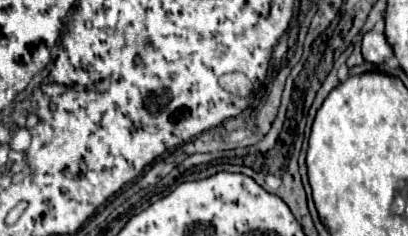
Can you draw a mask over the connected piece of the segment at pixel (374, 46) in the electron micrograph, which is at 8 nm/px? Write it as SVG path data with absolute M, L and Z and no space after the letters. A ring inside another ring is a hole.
M368 31L362 39L362 55L364 55L364 61L380 65L392 57L392 47L386 43L386 37L382 33Z

